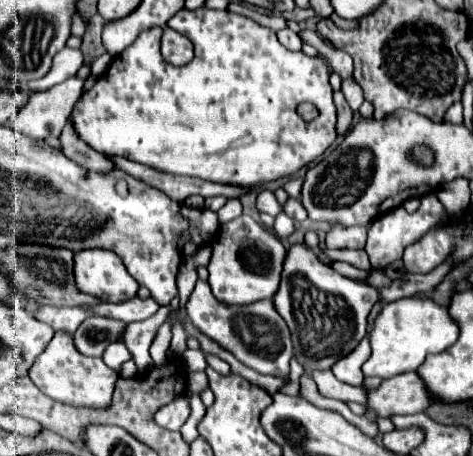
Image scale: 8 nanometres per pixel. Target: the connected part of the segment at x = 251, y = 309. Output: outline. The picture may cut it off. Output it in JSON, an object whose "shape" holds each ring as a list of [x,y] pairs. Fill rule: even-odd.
{"shape":[[[197,281],[189,301],[187,301],[187,313],[191,323],[209,339],[219,343],[223,349],[231,351],[243,365],[263,373],[263,375],[277,375],[287,377],[289,375],[289,361],[293,357],[293,345],[289,337],[289,329],[281,315],[275,311],[273,301],[257,301],[247,307],[227,307],[221,305],[213,293],[209,293],[209,285],[205,281]]]}

